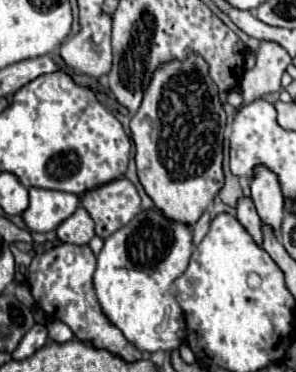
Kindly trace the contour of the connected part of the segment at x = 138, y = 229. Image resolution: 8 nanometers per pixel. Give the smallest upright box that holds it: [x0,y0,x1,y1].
[93,208,193,352]

